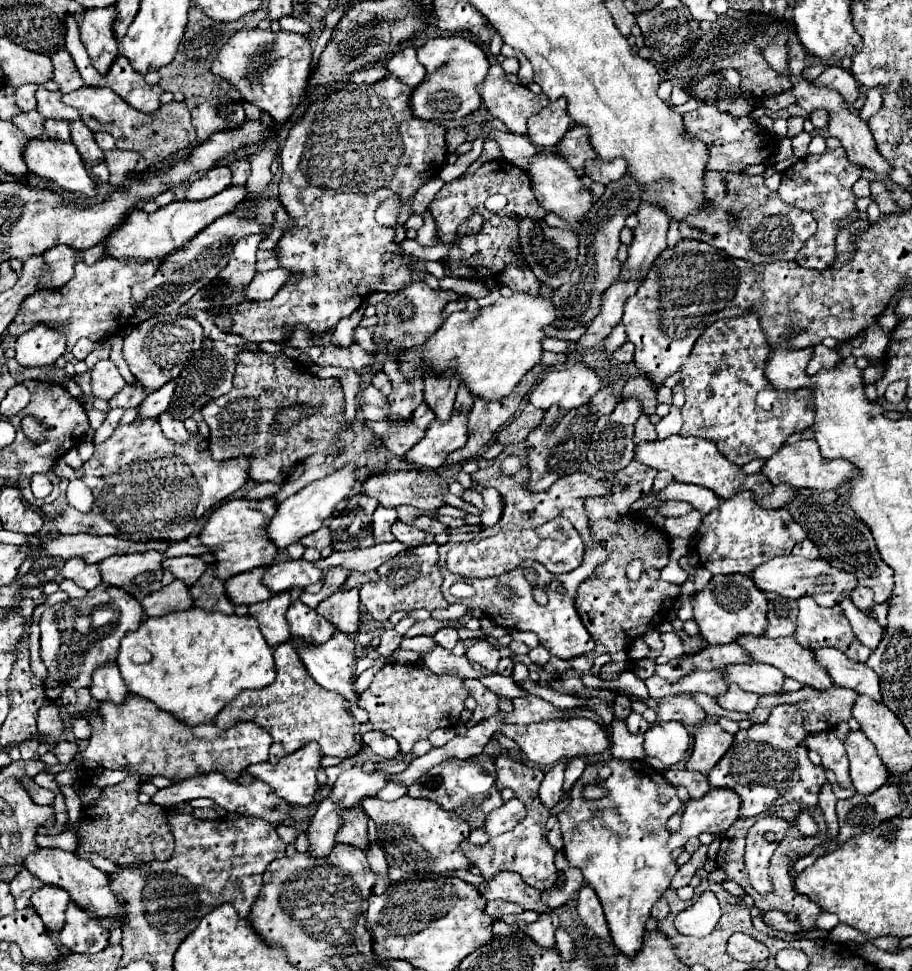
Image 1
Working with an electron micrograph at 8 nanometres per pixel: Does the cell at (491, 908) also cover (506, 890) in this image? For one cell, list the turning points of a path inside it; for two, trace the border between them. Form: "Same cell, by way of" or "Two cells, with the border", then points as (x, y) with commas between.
Two cells, with the border (487, 901), (509, 901), (513, 904), (521, 905), (521, 908), (524, 908), (525, 910)

